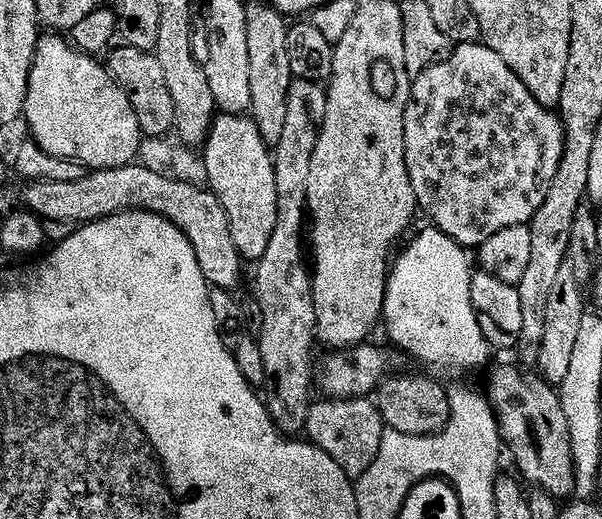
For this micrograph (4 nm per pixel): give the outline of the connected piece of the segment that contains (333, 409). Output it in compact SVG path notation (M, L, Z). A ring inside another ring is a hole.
M348 398L346 400L316 401L309 412L306 437L312 446L321 448L344 470L347 477L357 480L377 460L377 452L381 452L383 439L383 417L379 415L379 407L367 398Z

